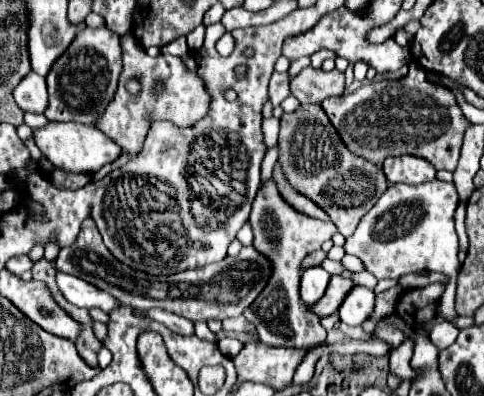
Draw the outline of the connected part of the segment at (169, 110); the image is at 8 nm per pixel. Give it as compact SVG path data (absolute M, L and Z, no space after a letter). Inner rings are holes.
M129 33L121 37L121 49L123 49L123 73L119 77L119 89L115 91L115 97L111 99L111 105L107 105L103 117L99 117L99 125L95 125L121 149L129 151L131 155L137 155L143 147L151 121L169 119L179 127L189 127L201 117L205 117L209 109L209 93L205 91L203 81L197 77L197 73L189 73L179 57L173 55L149 57L145 49ZM131 77L143 79L143 93L139 97L133 97L125 91L125 83ZM157 83L161 85L159 93L155 91Z

